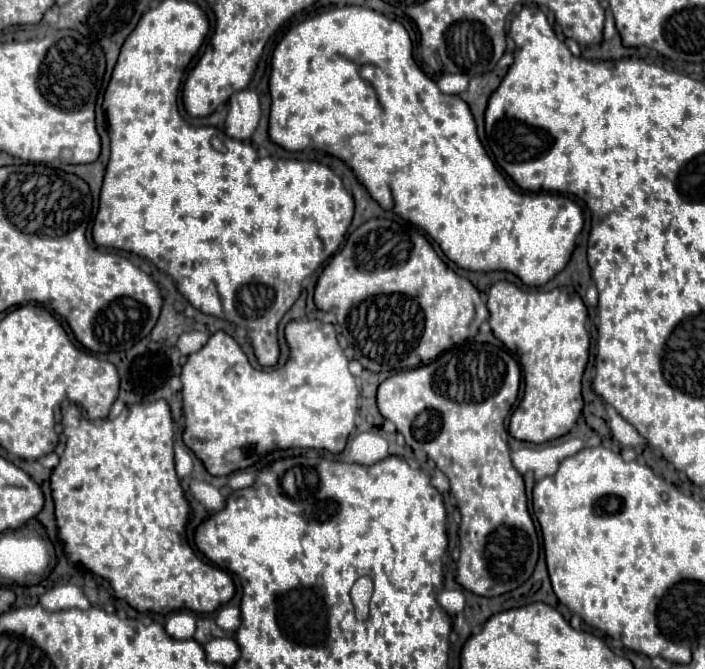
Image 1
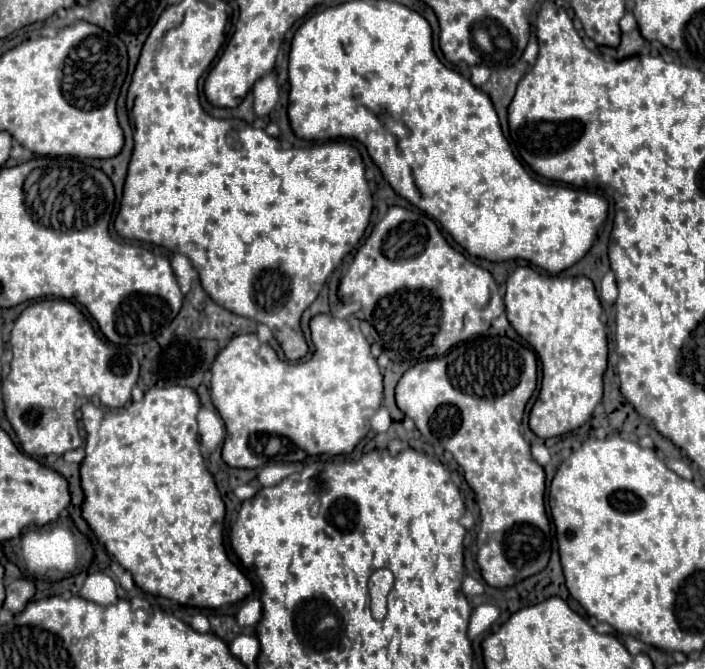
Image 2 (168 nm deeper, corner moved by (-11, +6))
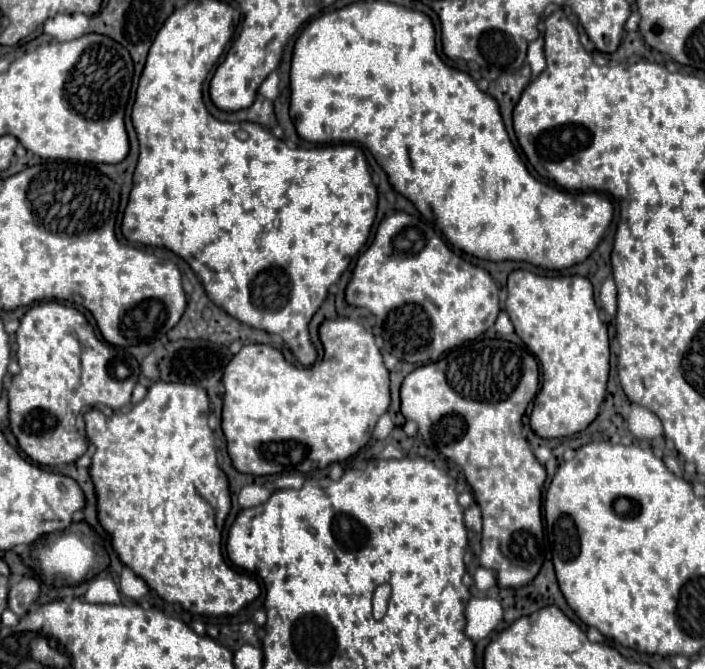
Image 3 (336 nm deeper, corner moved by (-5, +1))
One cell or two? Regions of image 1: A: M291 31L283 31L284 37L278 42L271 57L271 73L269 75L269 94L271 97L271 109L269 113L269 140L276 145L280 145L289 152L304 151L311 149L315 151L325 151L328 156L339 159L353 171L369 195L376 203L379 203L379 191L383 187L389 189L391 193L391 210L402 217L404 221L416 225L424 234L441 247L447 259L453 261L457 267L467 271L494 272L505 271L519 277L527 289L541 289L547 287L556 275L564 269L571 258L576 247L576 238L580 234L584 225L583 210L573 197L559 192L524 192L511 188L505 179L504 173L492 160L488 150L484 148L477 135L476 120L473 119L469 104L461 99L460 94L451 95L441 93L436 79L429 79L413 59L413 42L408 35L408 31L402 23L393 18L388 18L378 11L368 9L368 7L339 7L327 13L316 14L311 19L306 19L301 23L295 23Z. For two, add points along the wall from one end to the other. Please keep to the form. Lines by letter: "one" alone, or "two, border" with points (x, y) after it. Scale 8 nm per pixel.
A: one

